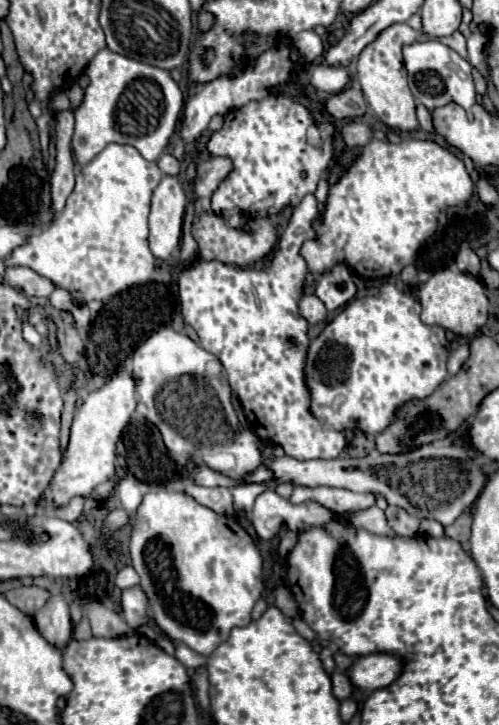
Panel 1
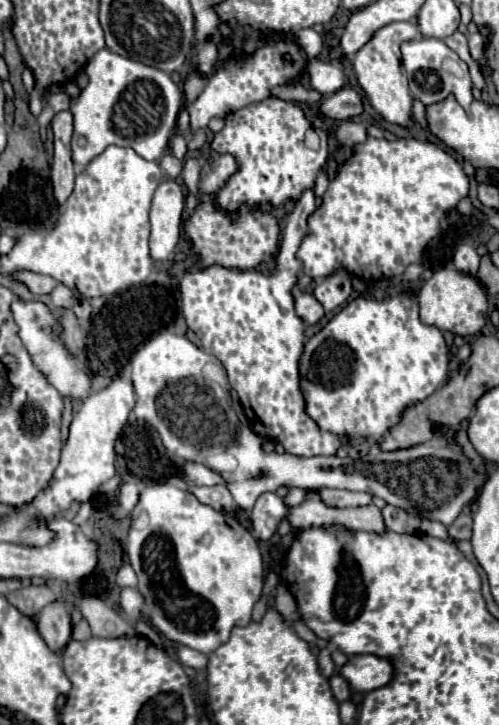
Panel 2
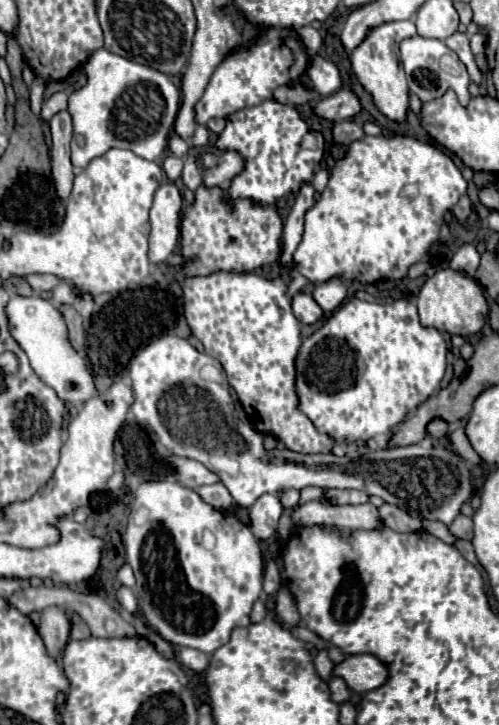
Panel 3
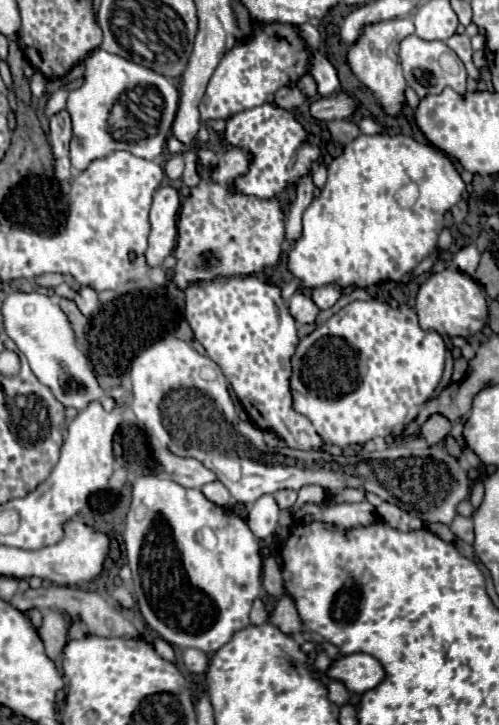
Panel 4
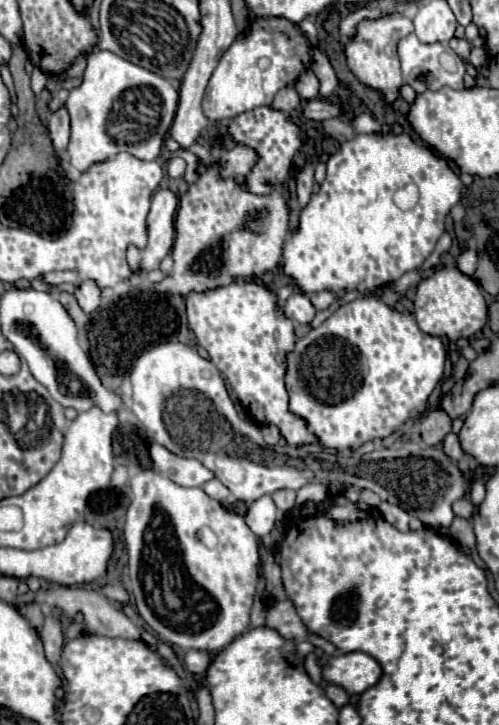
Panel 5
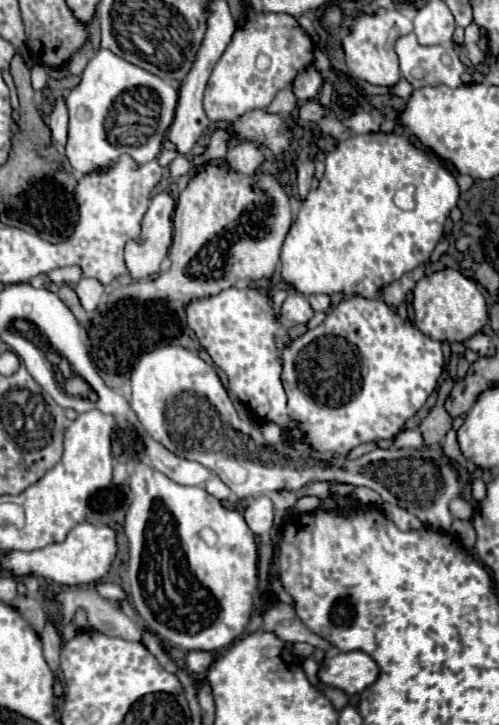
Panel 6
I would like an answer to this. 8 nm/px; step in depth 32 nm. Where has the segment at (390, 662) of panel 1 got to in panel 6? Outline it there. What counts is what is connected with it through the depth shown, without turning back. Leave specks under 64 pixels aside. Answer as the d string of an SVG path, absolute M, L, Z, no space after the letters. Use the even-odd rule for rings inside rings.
M346 652L324 658L320 664L320 680L328 686L340 688L346 694L360 694L372 686L380 676L376 662L364 652Z

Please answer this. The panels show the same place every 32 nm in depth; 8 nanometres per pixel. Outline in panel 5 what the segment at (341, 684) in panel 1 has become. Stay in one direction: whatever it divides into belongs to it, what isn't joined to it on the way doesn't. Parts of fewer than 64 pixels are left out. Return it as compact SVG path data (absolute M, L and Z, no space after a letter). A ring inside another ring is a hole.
M328 684L328 686L326 686L326 696L328 696L338 708L342 708L344 704L348 704L348 692L346 692L342 686L338 686L338 684Z

